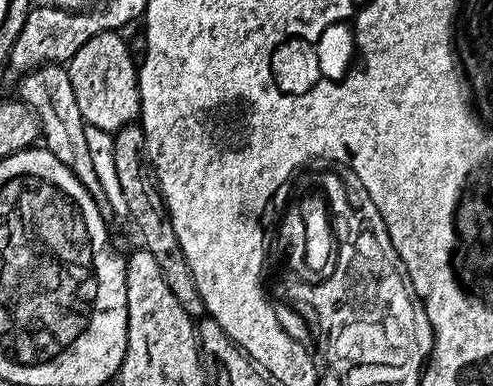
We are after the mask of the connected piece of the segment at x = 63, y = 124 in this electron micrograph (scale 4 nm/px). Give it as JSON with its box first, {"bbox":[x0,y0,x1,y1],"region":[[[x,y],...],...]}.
{"bbox":[16,63,109,213],"region":[[[45,63],[36,67],[34,71],[24,72],[17,83],[16,98],[25,106],[30,107],[37,117],[39,139],[44,150],[51,152],[67,169],[71,169],[73,176],[87,188],[89,195],[97,203],[97,208],[103,213],[109,211],[107,197],[97,184],[97,178],[89,164],[89,154],[85,148],[86,122],[83,113],[79,113],[79,105],[75,101],[75,89],[71,89],[71,77],[68,66],[60,63]]]}

